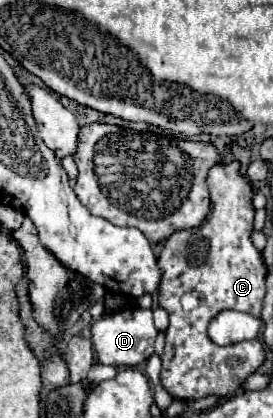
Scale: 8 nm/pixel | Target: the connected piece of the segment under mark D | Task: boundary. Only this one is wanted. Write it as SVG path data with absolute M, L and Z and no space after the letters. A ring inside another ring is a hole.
M126 309L114 315L106 315L92 323L92 343L100 363L114 367L136 367L154 353L154 339L158 331L152 323L152 309Z

